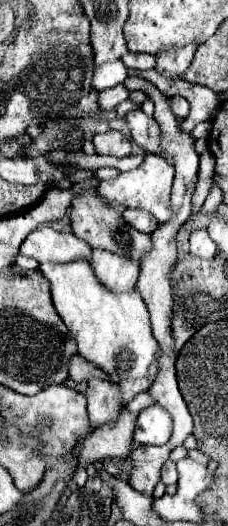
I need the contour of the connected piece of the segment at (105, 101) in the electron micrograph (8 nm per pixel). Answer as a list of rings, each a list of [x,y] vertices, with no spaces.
[[[119,84],[111,90],[103,90],[103,92],[99,92],[99,112],[113,110],[117,104],[121,104],[127,98],[129,98],[129,92],[125,90],[123,84]]]

